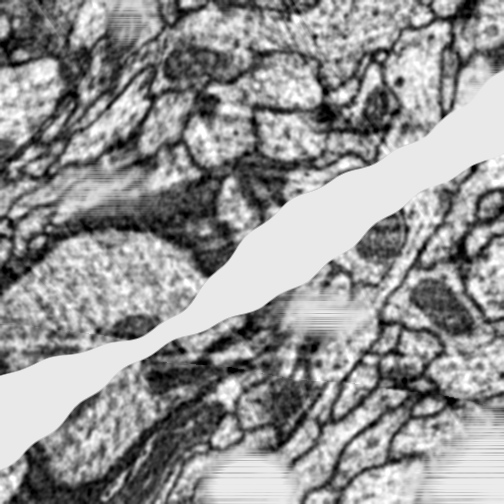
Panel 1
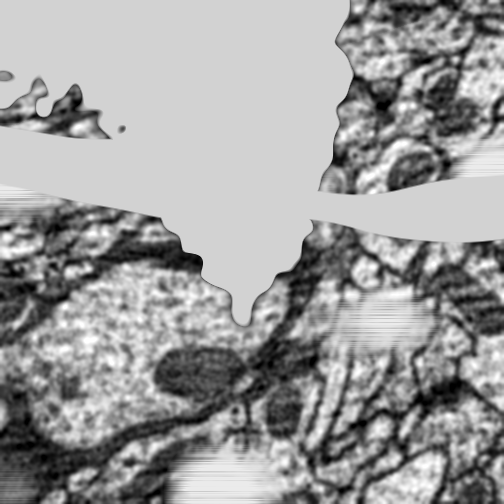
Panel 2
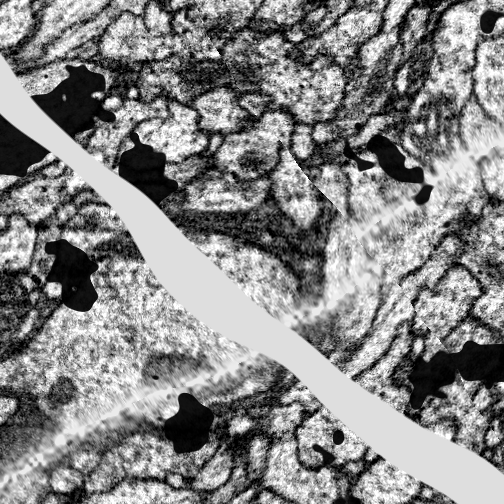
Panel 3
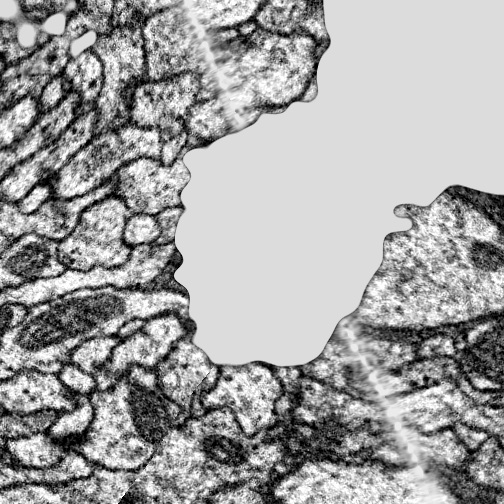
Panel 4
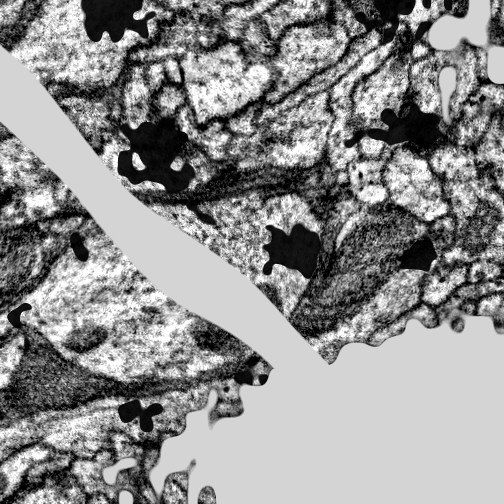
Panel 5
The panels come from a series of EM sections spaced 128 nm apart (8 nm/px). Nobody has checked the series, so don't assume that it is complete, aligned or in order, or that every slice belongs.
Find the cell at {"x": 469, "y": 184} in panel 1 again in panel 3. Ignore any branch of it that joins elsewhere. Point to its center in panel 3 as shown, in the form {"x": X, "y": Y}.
{"x": 461, "y": 193}

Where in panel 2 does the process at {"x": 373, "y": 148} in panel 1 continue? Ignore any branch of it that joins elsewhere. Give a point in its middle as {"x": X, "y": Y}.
{"x": 403, "y": 117}

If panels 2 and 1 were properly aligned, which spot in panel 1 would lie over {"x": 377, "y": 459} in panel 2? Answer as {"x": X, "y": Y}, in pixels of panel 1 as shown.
{"x": 366, "y": 453}

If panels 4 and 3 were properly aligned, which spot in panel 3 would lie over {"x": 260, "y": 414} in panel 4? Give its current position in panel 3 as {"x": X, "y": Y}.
{"x": 166, "y": 120}

